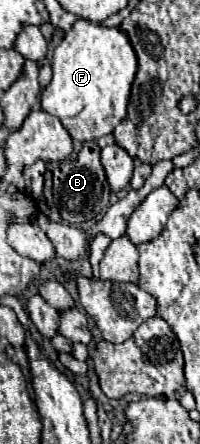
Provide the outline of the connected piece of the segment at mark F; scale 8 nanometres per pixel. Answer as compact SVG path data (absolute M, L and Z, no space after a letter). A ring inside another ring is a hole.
M78 18L54 50L52 82L42 90L42 108L58 116L76 142L98 140L100 136L112 134L114 126L126 116L136 70L136 54L122 28L108 28Z

